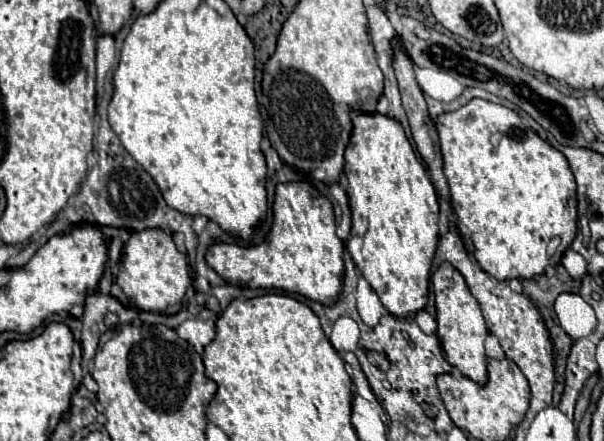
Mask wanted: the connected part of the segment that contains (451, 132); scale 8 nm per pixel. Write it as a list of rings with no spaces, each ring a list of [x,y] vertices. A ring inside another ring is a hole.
[[[480,98],[470,100],[454,112],[438,116],[436,130],[440,136],[444,174],[450,184],[456,222],[466,250],[478,260],[480,268],[496,280],[524,280],[542,274],[546,266],[556,266],[578,232],[576,180],[564,154],[526,128],[514,110]],[[552,238],[560,238],[560,246],[550,258],[546,248]]]

